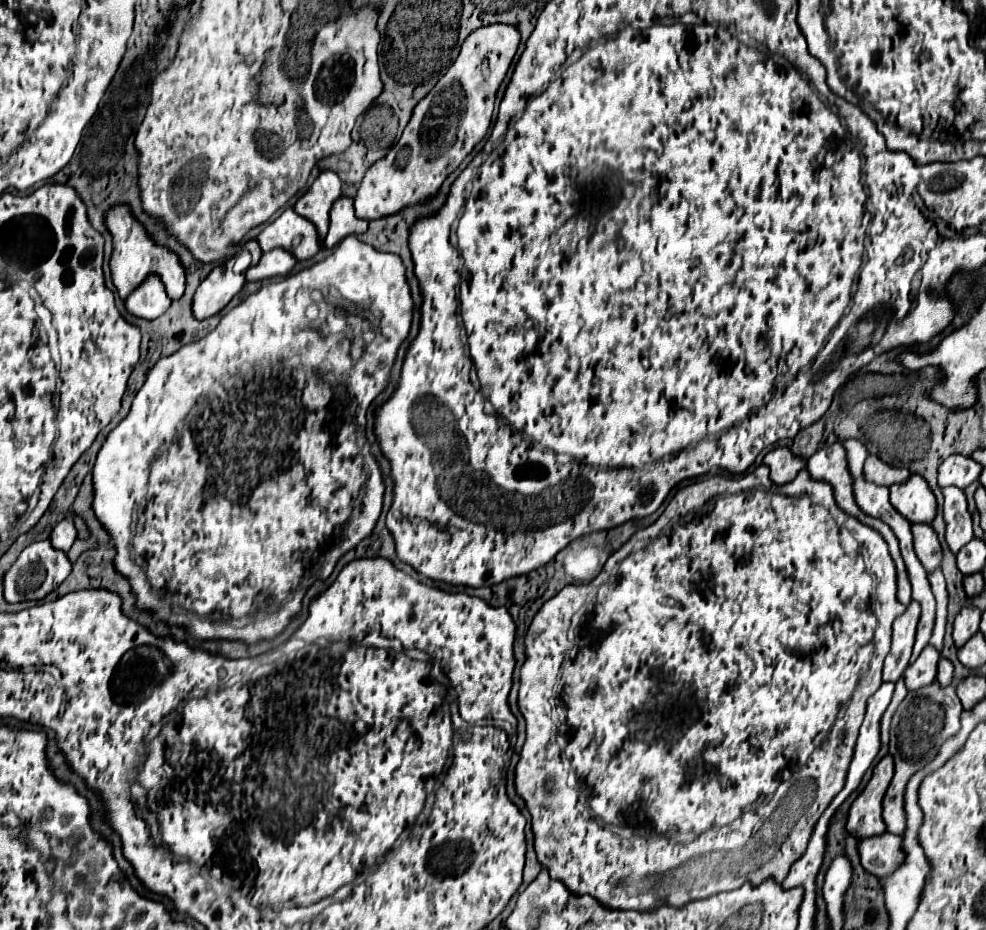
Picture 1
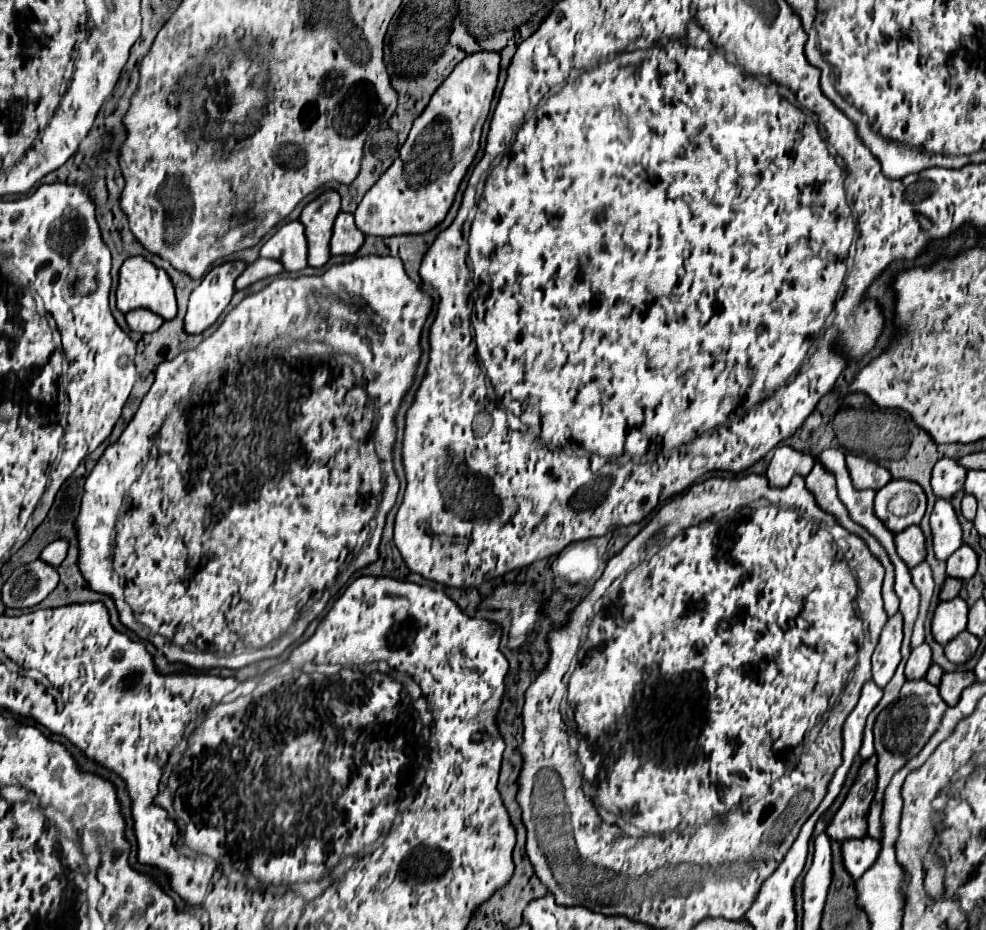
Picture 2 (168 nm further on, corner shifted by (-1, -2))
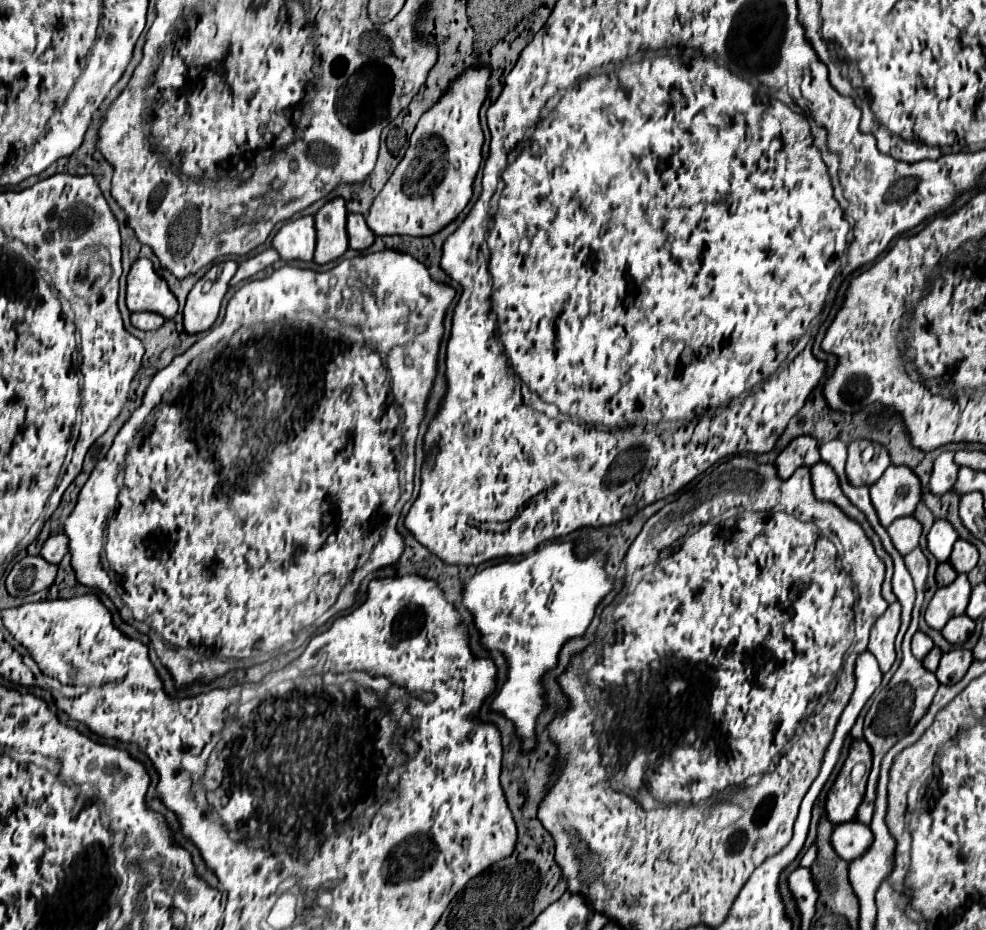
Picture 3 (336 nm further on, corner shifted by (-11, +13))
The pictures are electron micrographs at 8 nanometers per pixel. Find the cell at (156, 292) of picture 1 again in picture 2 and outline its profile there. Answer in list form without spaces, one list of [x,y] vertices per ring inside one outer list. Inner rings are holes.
[[[143,309],[127,313],[125,319],[127,319],[129,329],[131,329],[131,331],[137,331],[137,333],[153,333],[153,331],[157,331],[157,329],[161,327],[161,323],[163,323],[163,319],[159,319],[159,315],[151,313],[151,311],[143,311]]]

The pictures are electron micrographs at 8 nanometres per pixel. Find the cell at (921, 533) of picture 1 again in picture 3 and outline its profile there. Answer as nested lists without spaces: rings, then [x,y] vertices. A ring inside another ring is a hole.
[[[903,516],[903,518],[897,518],[889,528],[887,528],[895,548],[901,552],[901,554],[909,554],[911,550],[915,550],[919,546],[919,538],[921,538],[921,532],[923,532],[923,526],[917,518],[913,516]]]

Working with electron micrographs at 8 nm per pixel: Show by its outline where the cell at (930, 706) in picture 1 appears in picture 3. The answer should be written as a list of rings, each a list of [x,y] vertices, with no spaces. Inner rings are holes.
[[[905,636],[901,666],[895,672],[895,676],[891,678],[891,682],[887,684],[887,688],[871,698],[871,706],[865,716],[865,740],[873,748],[873,768],[869,774],[863,804],[859,806],[859,812],[857,812],[859,822],[869,824],[869,820],[873,818],[873,804],[877,798],[877,780],[879,780],[881,760],[883,760],[885,752],[889,752],[889,748],[893,748],[893,744],[899,740],[899,736],[909,734],[913,730],[913,726],[921,720],[921,716],[925,716],[925,712],[929,710],[929,702],[933,702],[933,694],[937,694],[939,686],[941,684],[939,684],[937,676],[933,672],[929,672],[927,668],[923,668],[923,664],[911,656],[911,650],[907,646],[907,636]]]

